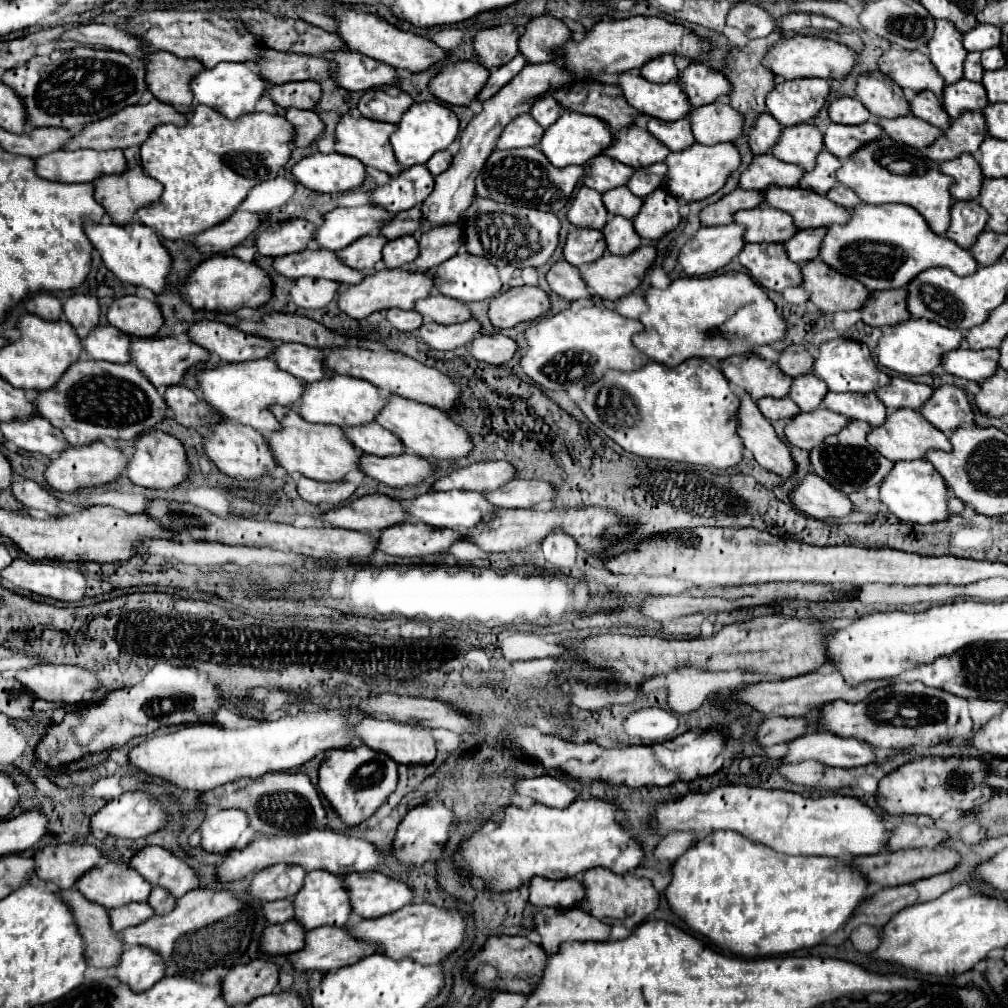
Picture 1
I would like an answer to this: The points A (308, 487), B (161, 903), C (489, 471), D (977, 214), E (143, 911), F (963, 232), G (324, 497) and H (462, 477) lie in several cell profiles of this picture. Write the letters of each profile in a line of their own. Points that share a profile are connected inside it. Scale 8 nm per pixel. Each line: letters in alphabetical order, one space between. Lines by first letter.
A G
B
C H
D F
E

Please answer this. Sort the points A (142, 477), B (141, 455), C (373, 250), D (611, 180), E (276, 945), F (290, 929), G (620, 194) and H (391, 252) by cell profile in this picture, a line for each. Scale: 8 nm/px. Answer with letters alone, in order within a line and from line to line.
A B
C
D
E F
G
H

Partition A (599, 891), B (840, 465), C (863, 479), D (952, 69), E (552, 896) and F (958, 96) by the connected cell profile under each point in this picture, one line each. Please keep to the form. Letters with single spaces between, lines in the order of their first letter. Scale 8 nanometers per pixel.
A
B C
D
E
F

